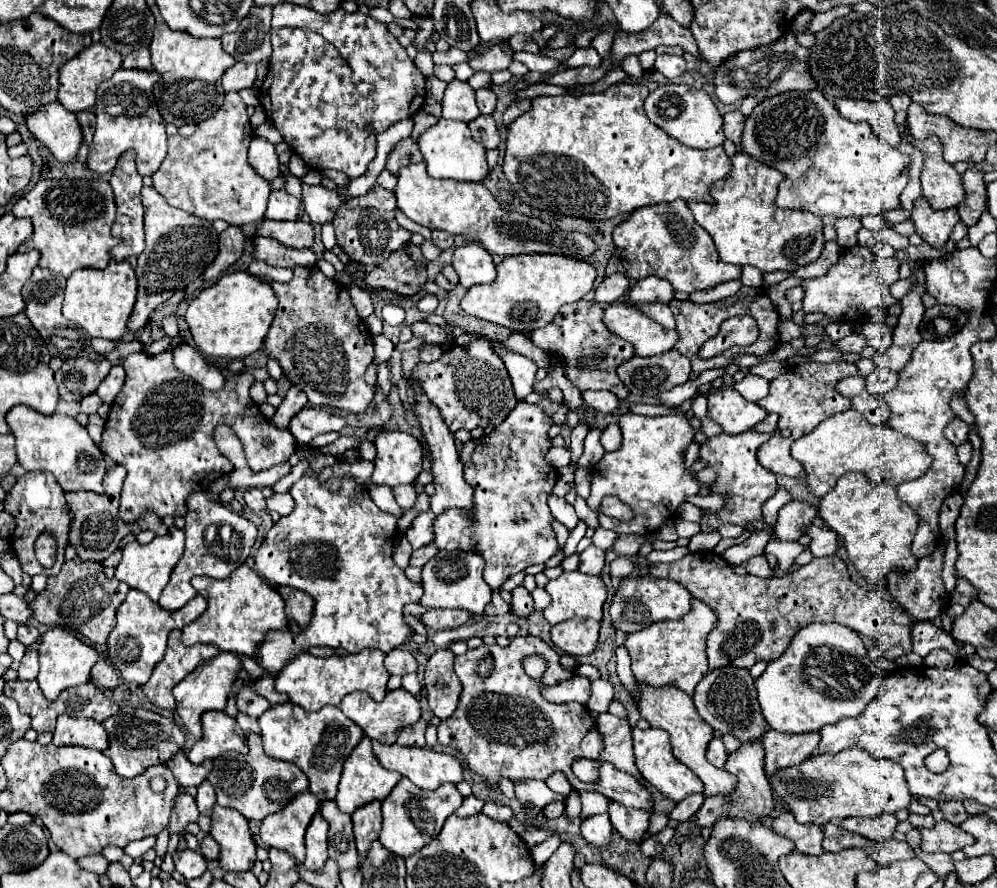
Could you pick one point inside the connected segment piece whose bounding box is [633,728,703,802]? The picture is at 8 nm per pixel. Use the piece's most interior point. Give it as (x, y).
(653, 756)

